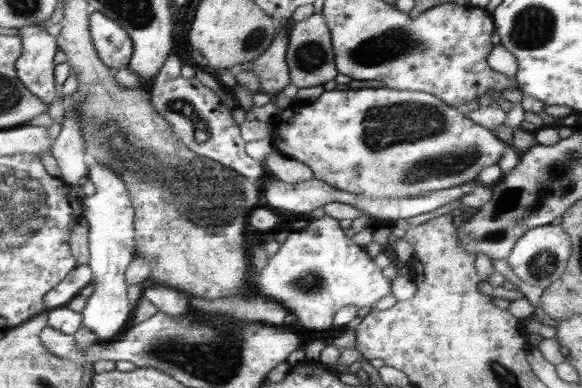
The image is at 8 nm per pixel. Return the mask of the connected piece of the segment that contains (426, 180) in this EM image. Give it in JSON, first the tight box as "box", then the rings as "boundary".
{"box":[271,86,510,198],"boundary":[[[361,86],[359,90],[351,88],[347,90],[332,89],[324,91],[315,102],[310,104],[294,103],[287,106],[282,113],[275,119],[272,126],[273,134],[271,139],[276,150],[286,154],[293,160],[303,162],[312,168],[314,178],[327,182],[334,186],[337,190],[344,190],[351,194],[364,194],[365,196],[376,196],[377,198],[407,198],[409,196],[419,196],[426,192],[433,190],[445,190],[456,186],[463,186],[467,182],[471,182],[487,168],[497,164],[505,147],[510,145],[504,140],[499,139],[494,132],[489,131],[489,128],[477,124],[472,118],[460,108],[449,106],[448,103],[443,102],[437,95],[429,94],[427,92],[417,92],[411,90],[397,90],[392,88],[367,88]]]}

